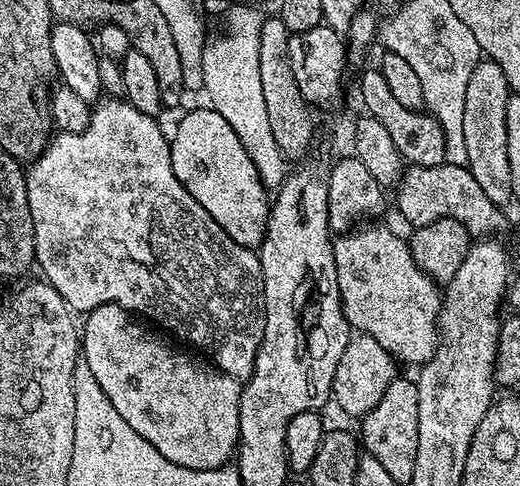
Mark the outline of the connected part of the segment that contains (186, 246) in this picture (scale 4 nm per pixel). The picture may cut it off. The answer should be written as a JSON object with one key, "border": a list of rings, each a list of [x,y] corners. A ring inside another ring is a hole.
{"border":[[[103,97],[94,104],[89,125],[81,133],[59,131],[56,139],[54,136],[48,142],[47,148],[25,171],[29,193],[29,213],[33,213],[35,262],[38,270],[43,270],[42,278],[50,283],[53,289],[57,289],[57,293],[61,293],[64,301],[71,306],[72,312],[86,313],[97,309],[97,305],[116,303],[152,324],[160,323],[160,325],[155,325],[162,328],[164,332],[172,331],[173,334],[180,335],[184,339],[182,340],[184,344],[192,343],[192,345],[187,345],[206,356],[216,367],[229,373],[234,379],[245,381],[255,368],[265,329],[261,261],[252,248],[237,245],[233,237],[229,237],[229,233],[225,233],[225,229],[221,229],[221,225],[217,225],[217,221],[213,221],[213,217],[209,217],[205,209],[201,209],[201,205],[189,193],[189,189],[185,189],[185,185],[177,181],[177,173],[173,173],[171,164],[169,135],[168,132],[165,133],[159,128],[159,122],[156,116],[146,115],[133,109],[133,105],[129,105],[124,98]]]}

